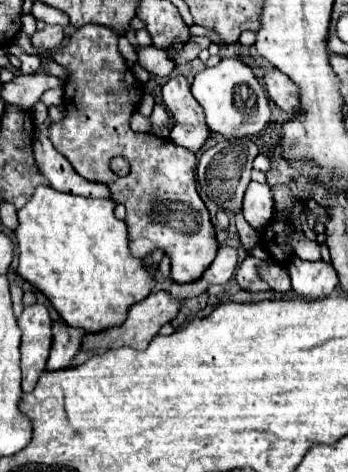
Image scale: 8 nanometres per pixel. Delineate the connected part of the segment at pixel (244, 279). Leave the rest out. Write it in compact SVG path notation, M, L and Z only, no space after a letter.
M247 255L245 261L241 263L235 279L237 279L237 285L245 291L251 291L251 293L261 293L261 291L269 291L269 287L265 285L265 281L259 279L257 275L257 265L259 265L259 259L255 259L253 255Z

